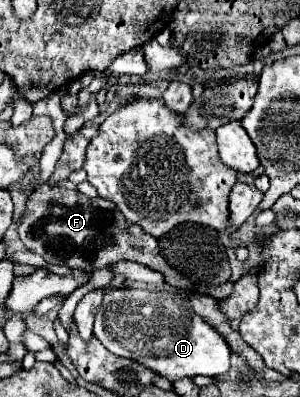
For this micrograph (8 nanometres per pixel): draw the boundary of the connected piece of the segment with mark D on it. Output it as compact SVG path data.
M107 289L103 297L103 305L99 307L95 315L95 327L93 333L99 337L99 341L115 355L129 357L145 365L147 369L157 371L169 381L181 379L181 377L195 377L195 375L207 375L207 377L219 377L225 375L231 367L231 347L225 341L225 337L215 331L215 327L199 317L187 299L175 301L175 291L157 291L157 289Z

